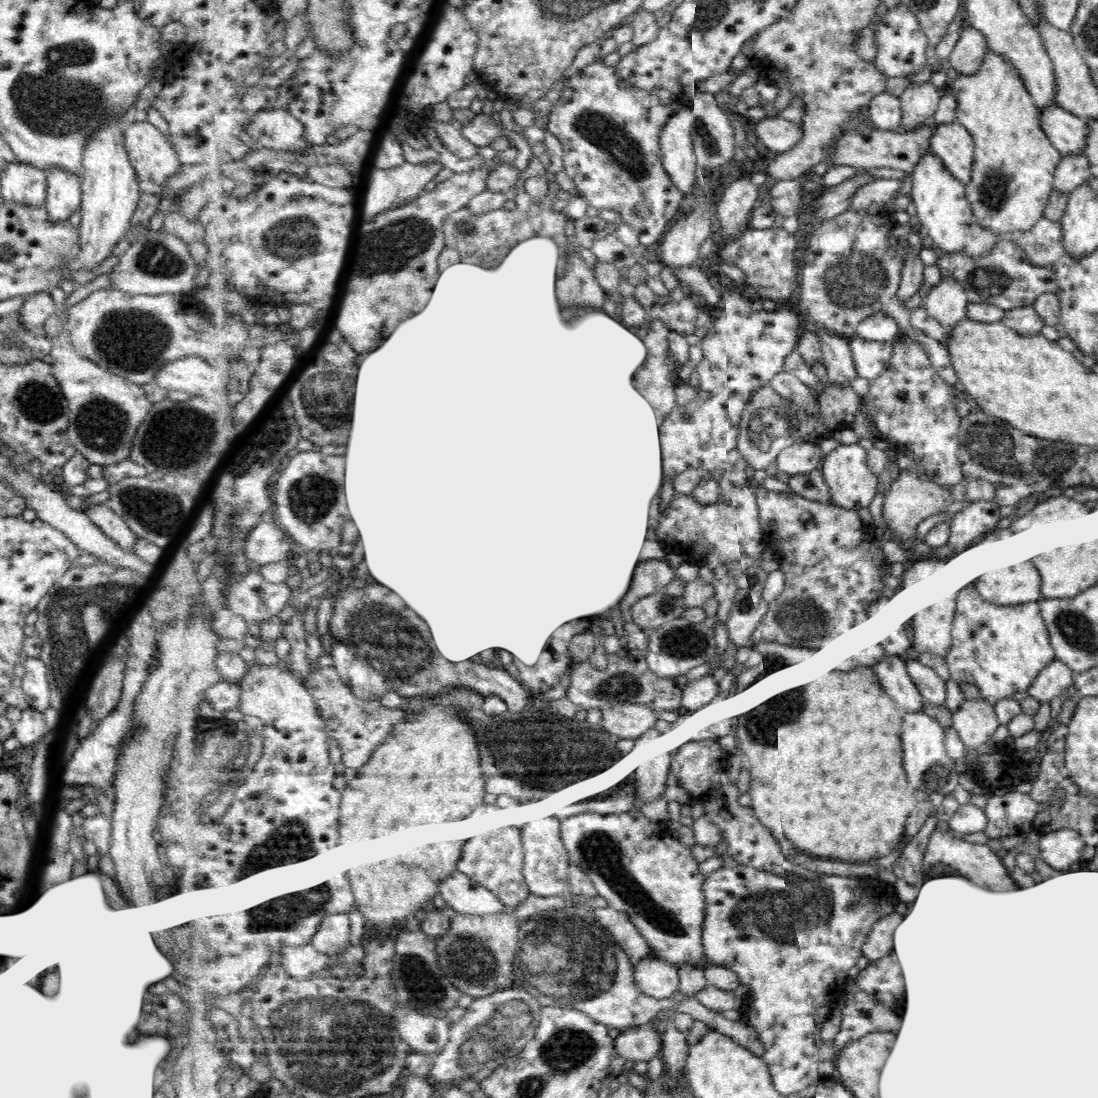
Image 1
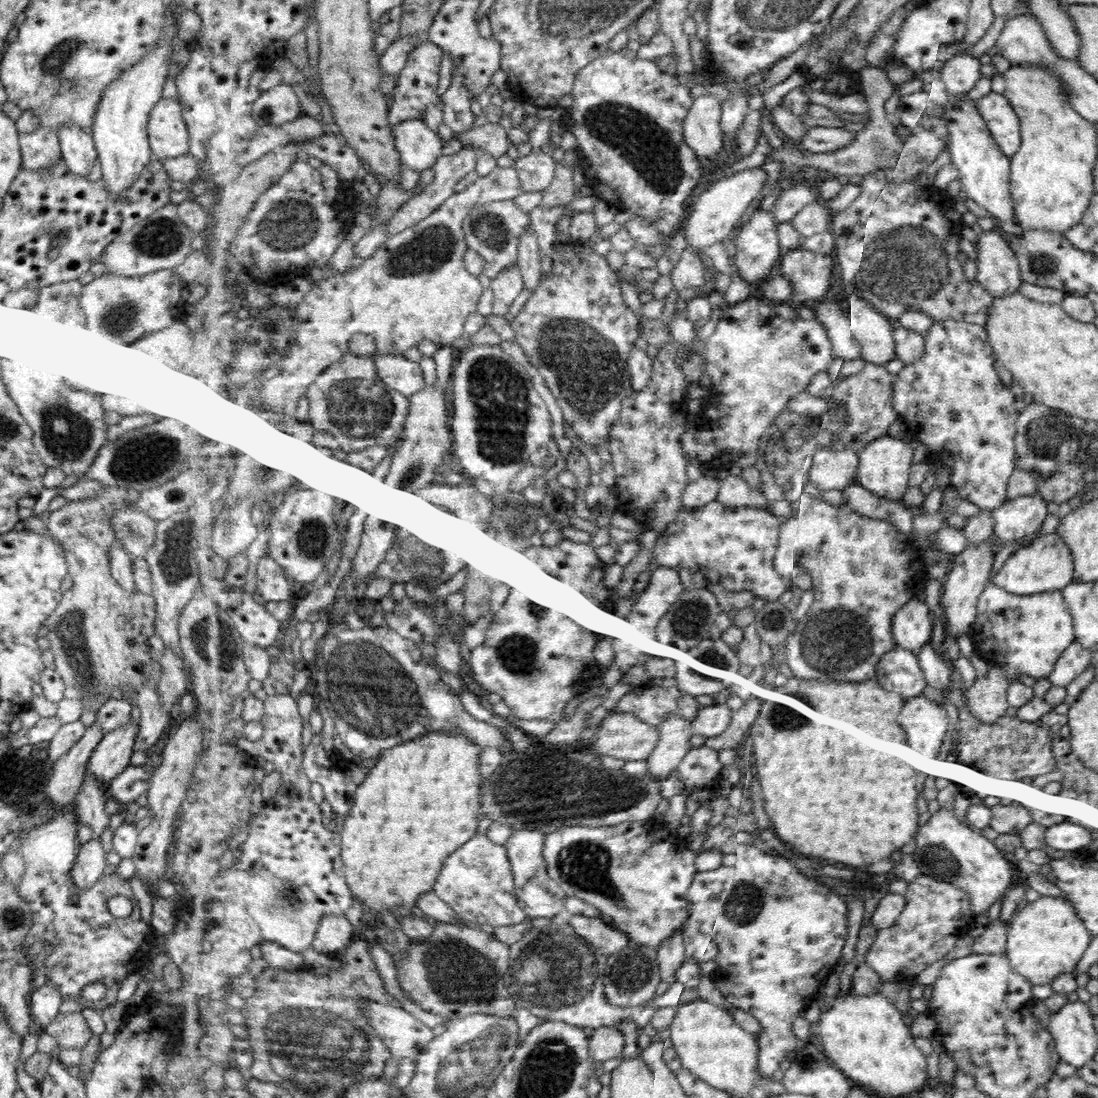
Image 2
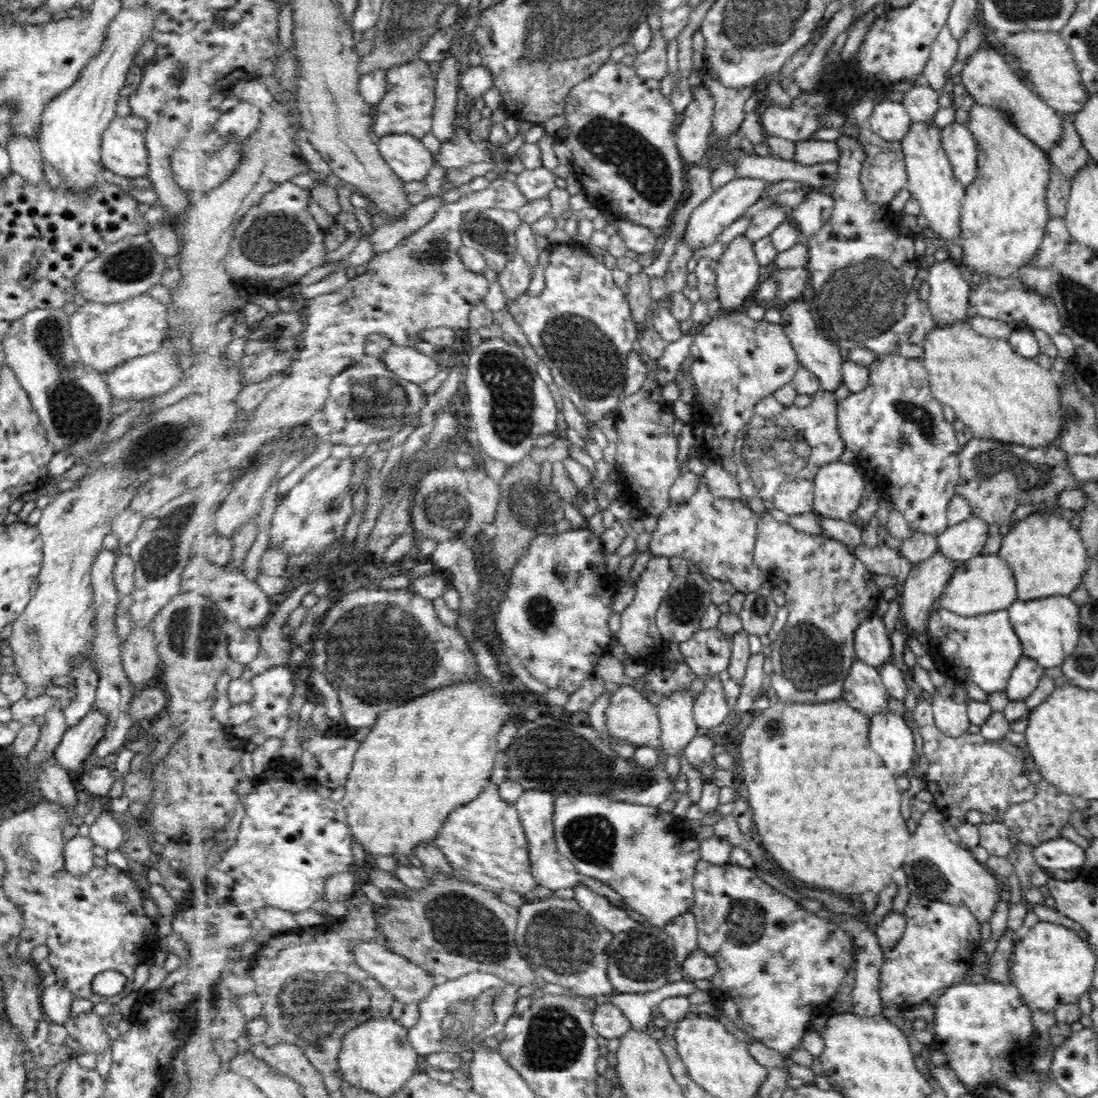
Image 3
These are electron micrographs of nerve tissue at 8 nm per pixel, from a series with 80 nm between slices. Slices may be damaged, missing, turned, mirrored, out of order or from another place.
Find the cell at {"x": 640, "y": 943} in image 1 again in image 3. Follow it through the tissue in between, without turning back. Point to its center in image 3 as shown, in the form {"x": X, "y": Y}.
{"x": 616, "y": 919}

